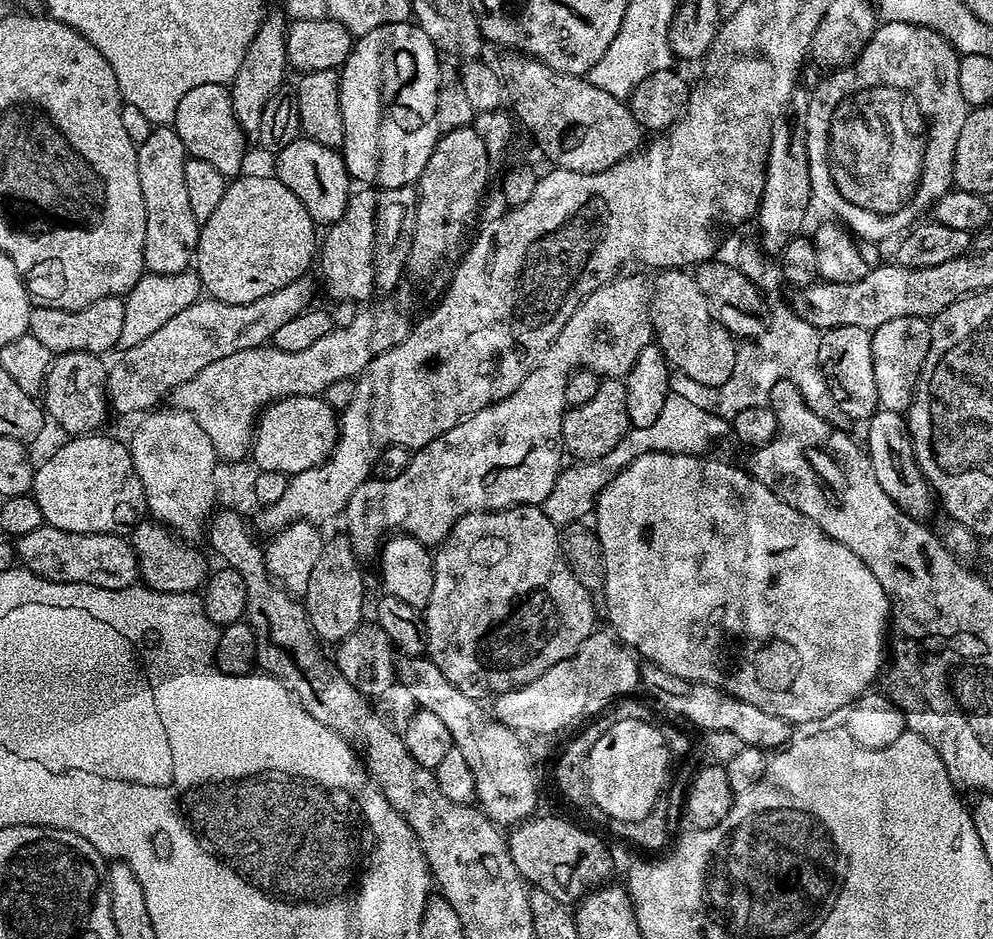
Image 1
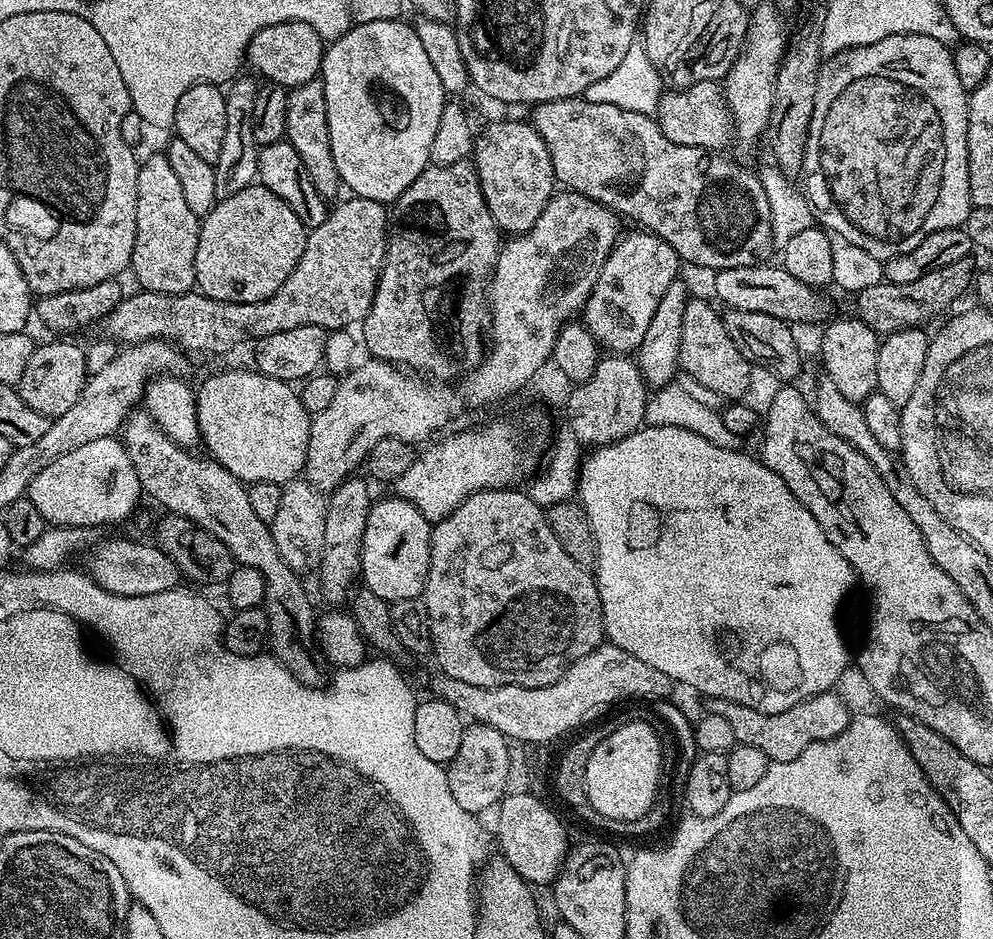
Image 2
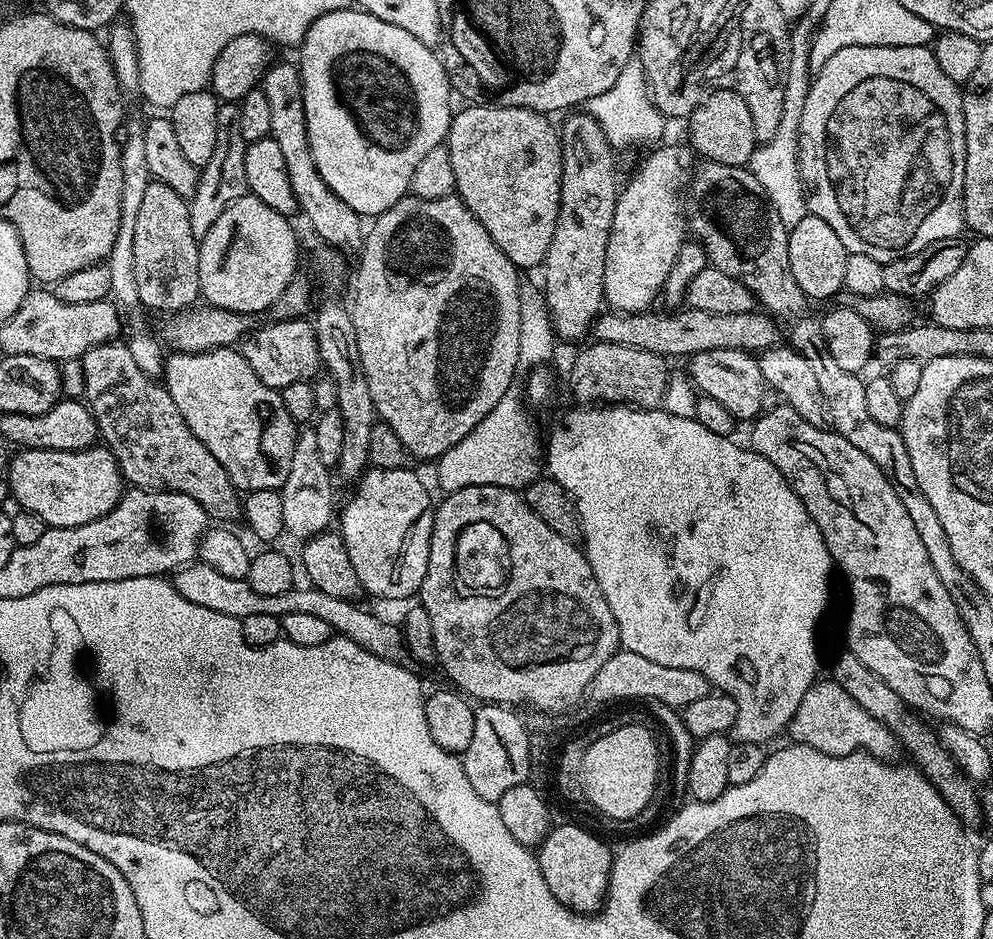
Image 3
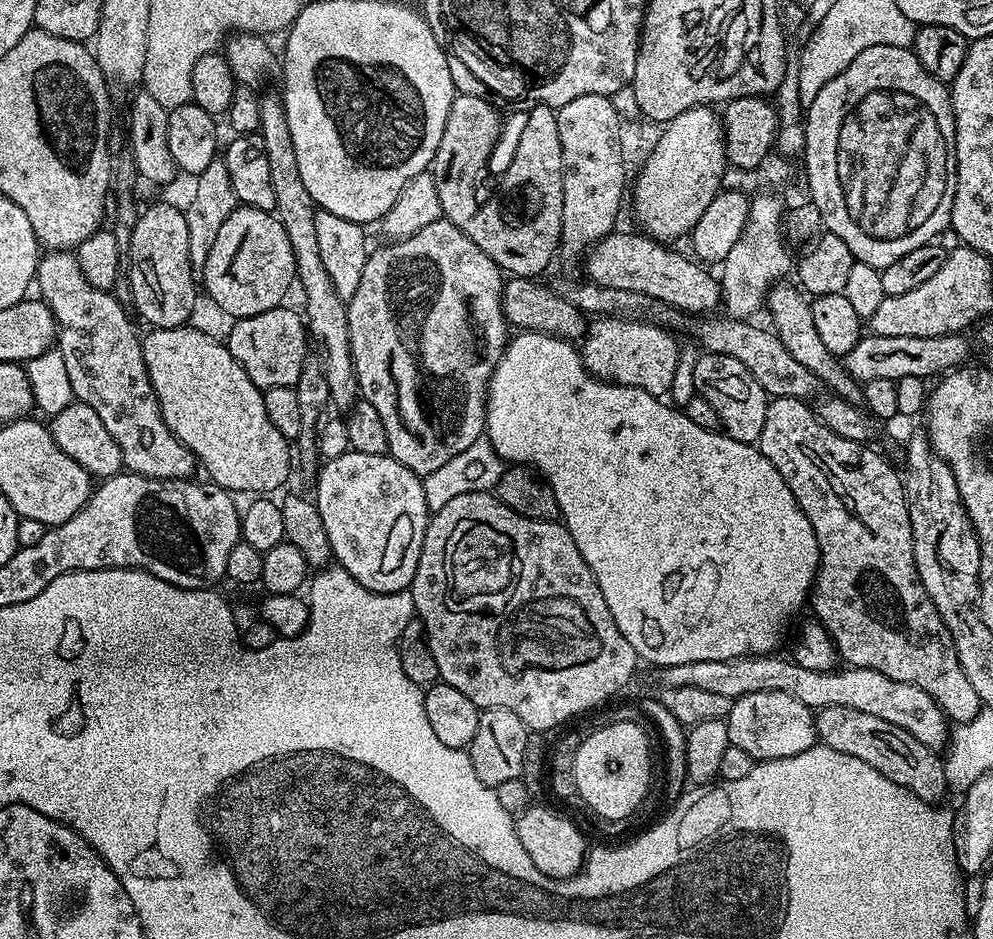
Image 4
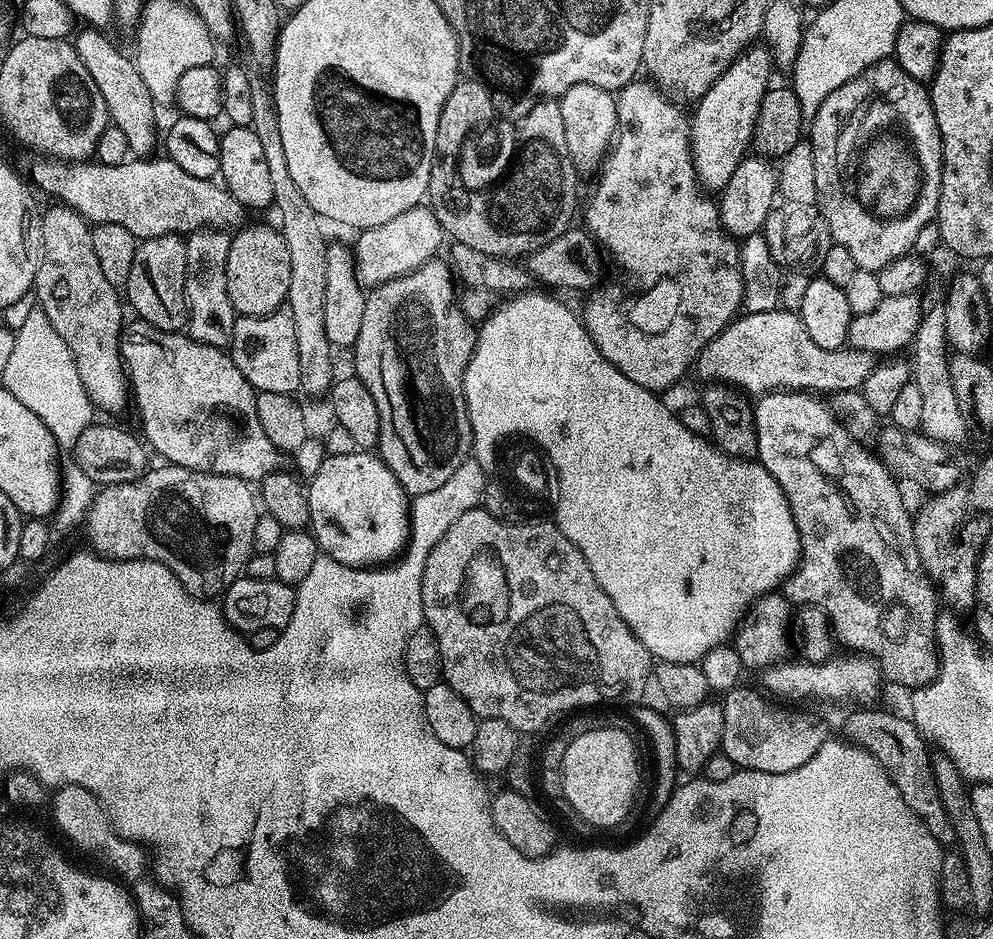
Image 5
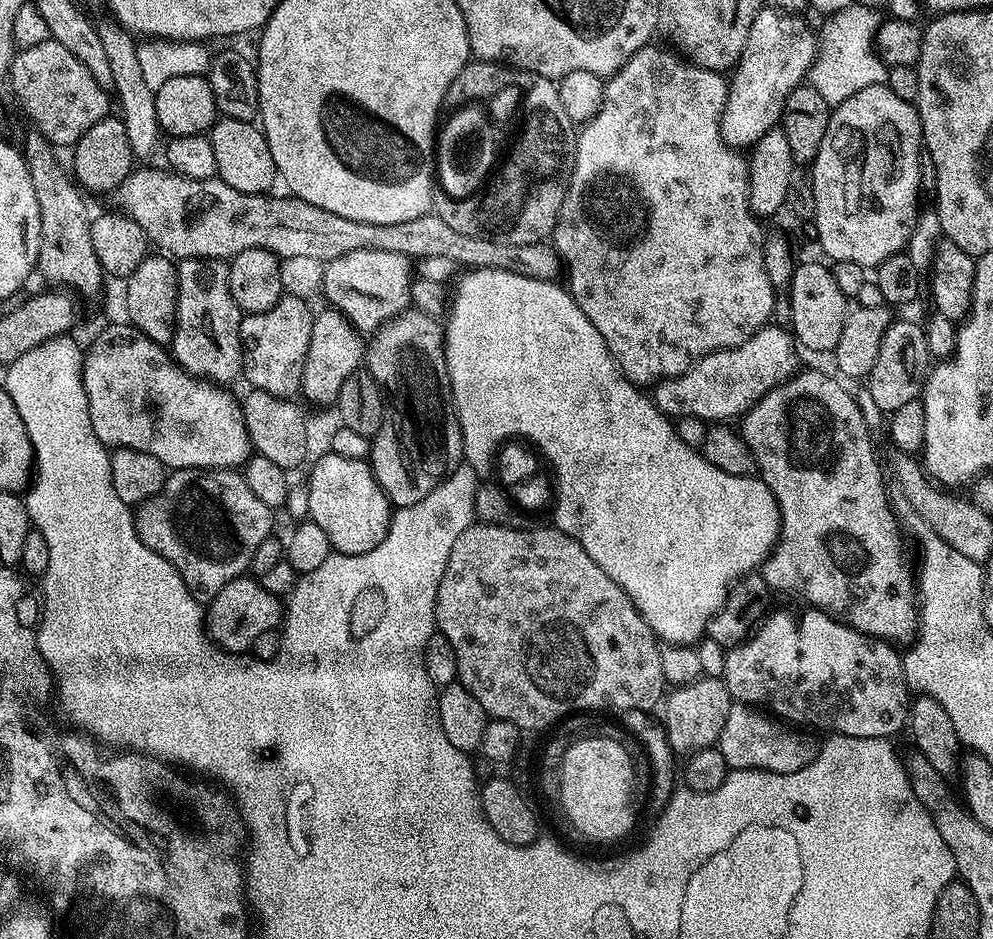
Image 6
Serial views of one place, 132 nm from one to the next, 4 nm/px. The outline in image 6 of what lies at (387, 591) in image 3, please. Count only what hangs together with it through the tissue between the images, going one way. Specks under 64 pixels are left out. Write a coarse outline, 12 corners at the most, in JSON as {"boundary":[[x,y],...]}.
{"boundary":[[329,451],[306,476],[333,553],[386,538],[393,509],[368,460]]}

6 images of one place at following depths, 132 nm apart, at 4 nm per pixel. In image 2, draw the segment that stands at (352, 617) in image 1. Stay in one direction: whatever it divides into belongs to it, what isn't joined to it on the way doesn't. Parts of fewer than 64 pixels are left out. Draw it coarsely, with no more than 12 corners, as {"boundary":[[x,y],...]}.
{"boundary":[[349,476],[326,496],[326,546],[318,569],[332,606],[361,575],[374,496]]}

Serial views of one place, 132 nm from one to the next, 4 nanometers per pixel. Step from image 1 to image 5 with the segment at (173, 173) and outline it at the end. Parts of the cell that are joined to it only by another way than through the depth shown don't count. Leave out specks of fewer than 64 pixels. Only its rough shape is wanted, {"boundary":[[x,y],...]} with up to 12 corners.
{"boundary":[[180,236],[139,241],[126,300],[163,332],[188,319]]}

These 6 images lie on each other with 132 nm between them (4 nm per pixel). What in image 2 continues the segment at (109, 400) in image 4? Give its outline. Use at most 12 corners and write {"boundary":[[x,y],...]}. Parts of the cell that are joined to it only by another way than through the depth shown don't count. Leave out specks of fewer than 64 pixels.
{"boundary":[[133,410],[122,443],[145,497],[266,578],[271,655],[323,685],[317,613],[247,487]]}

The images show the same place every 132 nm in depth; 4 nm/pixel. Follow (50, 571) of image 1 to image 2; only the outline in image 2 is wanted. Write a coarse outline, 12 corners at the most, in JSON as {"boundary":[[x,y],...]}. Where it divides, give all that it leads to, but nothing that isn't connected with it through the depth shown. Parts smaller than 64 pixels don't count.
{"boundary":[[104,540],[87,575],[119,596],[162,594],[182,574],[155,543]]}

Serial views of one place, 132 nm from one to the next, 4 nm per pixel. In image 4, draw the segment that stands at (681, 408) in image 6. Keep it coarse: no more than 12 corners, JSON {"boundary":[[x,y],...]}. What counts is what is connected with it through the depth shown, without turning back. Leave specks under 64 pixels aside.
{"boundary":[[864,334],[842,358],[858,382],[931,378],[967,361],[964,334]]}

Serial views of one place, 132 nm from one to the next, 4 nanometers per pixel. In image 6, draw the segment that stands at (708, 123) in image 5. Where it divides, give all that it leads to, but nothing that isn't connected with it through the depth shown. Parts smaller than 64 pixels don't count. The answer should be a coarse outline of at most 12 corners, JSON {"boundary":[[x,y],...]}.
{"boundary":[[761,8],[720,114],[729,148],[751,149],[805,83],[818,36]]}

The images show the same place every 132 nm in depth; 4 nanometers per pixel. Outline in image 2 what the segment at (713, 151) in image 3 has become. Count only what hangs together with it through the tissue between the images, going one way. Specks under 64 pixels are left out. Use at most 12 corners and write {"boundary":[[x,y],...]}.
{"boundary":[[717,81],[661,95],[654,119],[678,146],[720,150],[732,109]]}

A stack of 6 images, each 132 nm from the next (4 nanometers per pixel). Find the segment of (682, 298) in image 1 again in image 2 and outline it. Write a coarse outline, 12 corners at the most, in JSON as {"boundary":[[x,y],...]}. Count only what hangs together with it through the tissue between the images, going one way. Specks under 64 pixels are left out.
{"boundary":[[704,300],[682,314],[680,368],[739,401],[753,365]]}

